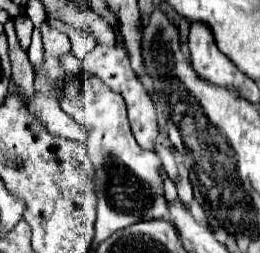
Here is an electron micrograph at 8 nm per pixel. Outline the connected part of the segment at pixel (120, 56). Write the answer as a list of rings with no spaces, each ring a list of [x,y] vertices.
[[[97,45],[97,47],[87,55],[83,67],[87,69],[87,73],[93,73],[93,75],[97,75],[99,79],[103,79],[111,89],[119,89],[119,93],[121,93],[123,99],[125,99],[127,115],[129,115],[129,125],[131,125],[131,131],[133,131],[137,143],[139,143],[143,149],[151,149],[153,139],[159,135],[157,111],[155,111],[155,105],[153,105],[149,93],[145,93],[147,89],[145,89],[143,83],[139,81],[139,77],[133,73],[133,69],[131,69],[131,65],[129,65],[129,57],[127,57],[125,47],[123,47],[123,45],[115,45],[115,47]]]

